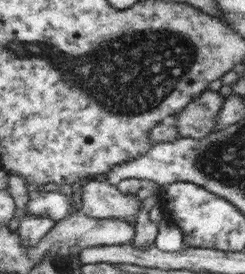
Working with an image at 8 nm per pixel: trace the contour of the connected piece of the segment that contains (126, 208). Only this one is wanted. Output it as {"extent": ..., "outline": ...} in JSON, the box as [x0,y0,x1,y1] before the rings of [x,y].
{"extent":[79,177,141,219],"outline":[[[99,177],[81,185],[82,207],[79,211],[96,219],[136,218],[141,208],[141,201],[135,196],[122,193],[116,185],[102,181]]]}

